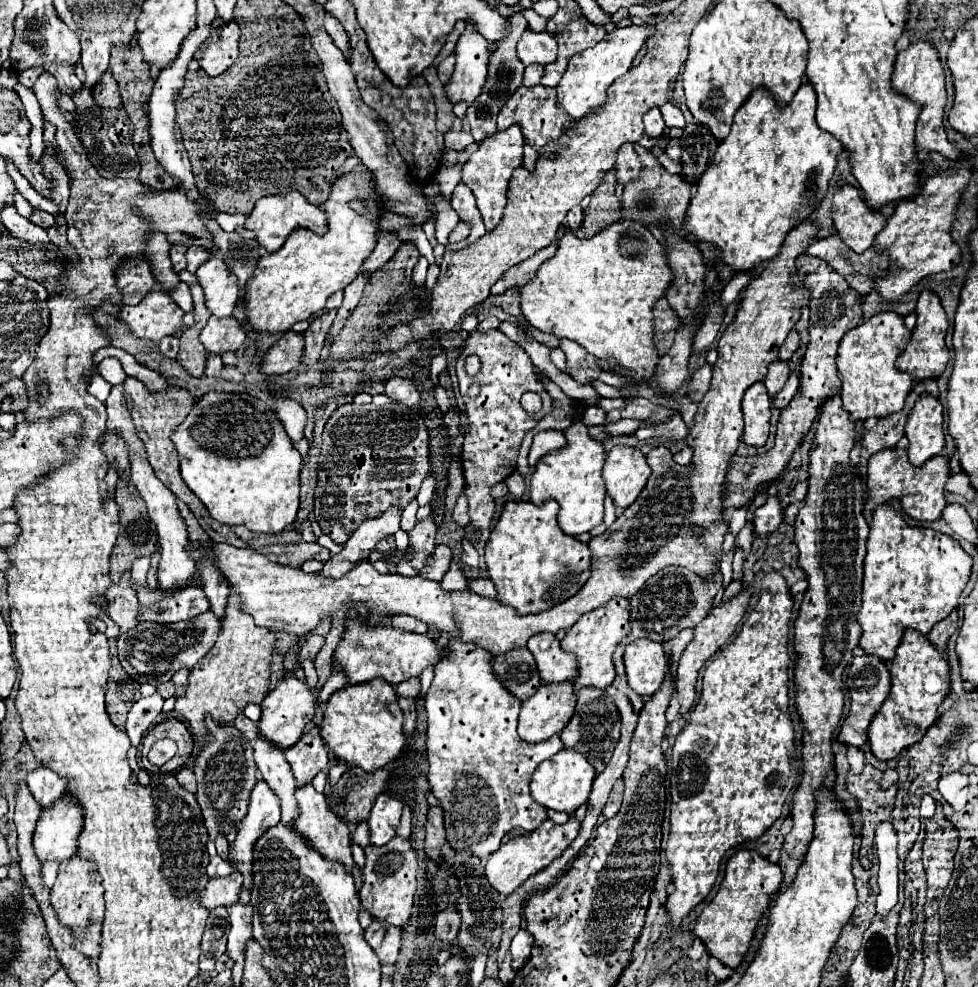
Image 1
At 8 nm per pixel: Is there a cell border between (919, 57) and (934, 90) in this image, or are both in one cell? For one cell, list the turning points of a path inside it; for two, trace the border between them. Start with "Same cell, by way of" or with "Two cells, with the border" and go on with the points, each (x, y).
Same cell, by way of (928, 74)

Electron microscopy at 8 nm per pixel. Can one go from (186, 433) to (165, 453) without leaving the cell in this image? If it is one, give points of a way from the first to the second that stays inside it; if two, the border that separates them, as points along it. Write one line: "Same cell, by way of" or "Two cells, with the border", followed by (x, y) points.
Two cells, with the border (197, 399), (185, 421), (174, 431), (171, 440), (177, 449), (181, 476), (185, 484), (203, 502), (208, 513), (213, 517)

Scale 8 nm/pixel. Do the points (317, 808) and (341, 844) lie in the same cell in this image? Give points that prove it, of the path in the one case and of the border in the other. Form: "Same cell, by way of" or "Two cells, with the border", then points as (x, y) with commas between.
Same cell, by way of (329, 828)

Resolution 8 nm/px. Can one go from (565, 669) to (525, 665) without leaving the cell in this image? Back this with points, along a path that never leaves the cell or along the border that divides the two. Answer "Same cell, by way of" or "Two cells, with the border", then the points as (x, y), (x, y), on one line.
Two cells, with the border (526, 647), (529, 649), (529, 652), (531, 652), (533, 658), (535, 659), (542, 683)

